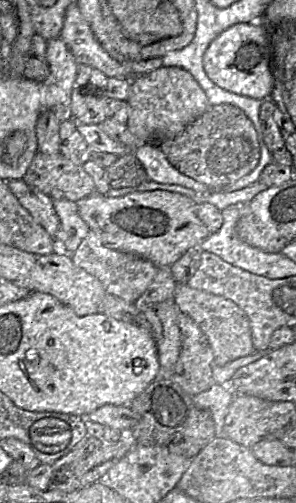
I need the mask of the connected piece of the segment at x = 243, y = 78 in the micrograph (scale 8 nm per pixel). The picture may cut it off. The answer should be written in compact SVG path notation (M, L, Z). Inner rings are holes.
M271 22L235 24L212 40L202 58L207 77L218 87L258 100L270 98L274 88L272 59L279 37Z

